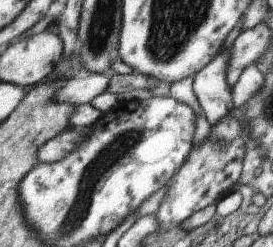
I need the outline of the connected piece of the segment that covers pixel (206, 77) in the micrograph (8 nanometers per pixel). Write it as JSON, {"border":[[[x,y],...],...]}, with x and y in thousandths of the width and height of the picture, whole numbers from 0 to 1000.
{"border":[[[853,178],[842,194],[817,182],[802,215],[711,304],[703,356],[766,506],[810,490],[857,437],[850,356],[832,336],[832,247],[846,198]]]}

